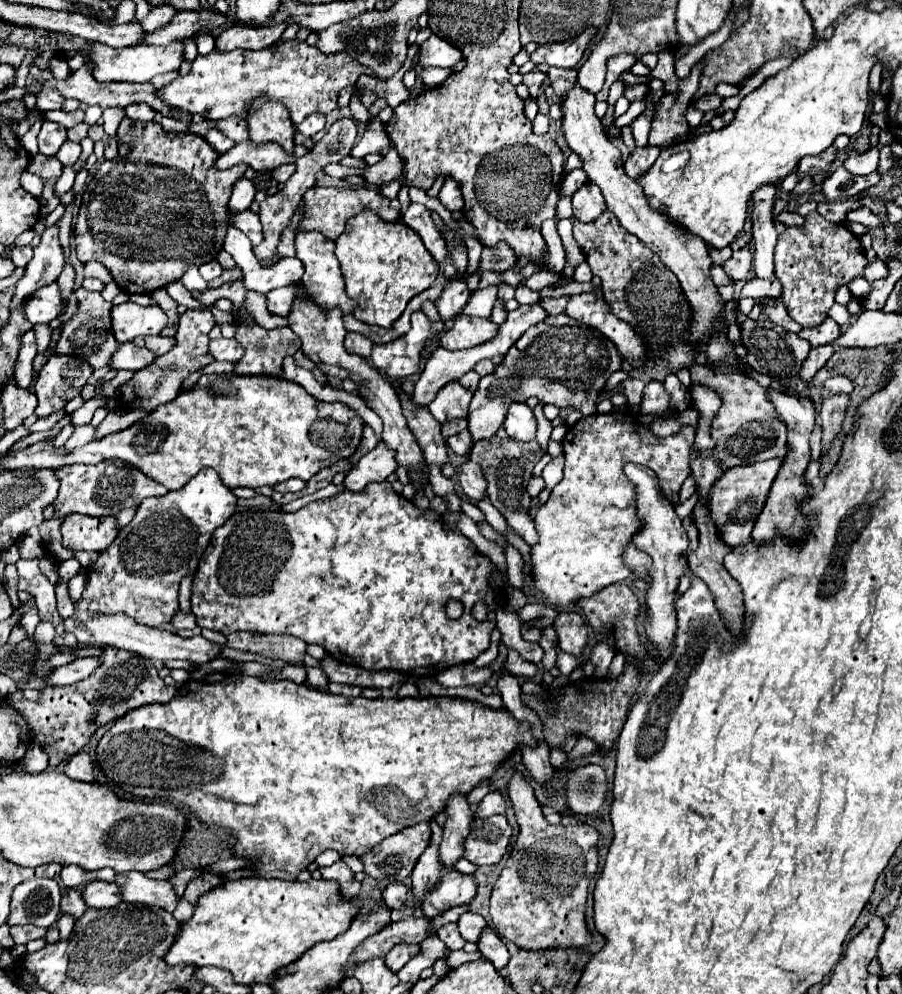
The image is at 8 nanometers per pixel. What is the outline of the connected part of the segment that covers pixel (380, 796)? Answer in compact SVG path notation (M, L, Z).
M239 677L239 679L225 679L215 685L205 685L199 681L187 681L177 697L169 701L169 705L145 705L145 709L135 709L115 721L115 725L101 737L97 745L97 761L101 771L125 793L131 797L151 799L151 801L169 801L169 803L183 803L183 807L191 809L199 819L201 817L221 817L221 827L233 829L237 833L237 849L233 855L239 857L253 857L255 863L251 869L257 877L265 879L287 879L293 881L297 875L315 861L315 857L327 849L337 851L341 857L355 855L361 857L369 853L377 843L385 837L421 821L431 821L439 811L445 809L449 797L455 793L467 795L485 779L491 779L497 767L511 757L523 745L537 747L537 739L531 733L531 727L525 721L517 721L505 709L493 709L479 701L459 699L459 697L415 697L415 699L349 699L339 697L329 691L313 689L307 685L297 685L293 681L261 681L259 677Z

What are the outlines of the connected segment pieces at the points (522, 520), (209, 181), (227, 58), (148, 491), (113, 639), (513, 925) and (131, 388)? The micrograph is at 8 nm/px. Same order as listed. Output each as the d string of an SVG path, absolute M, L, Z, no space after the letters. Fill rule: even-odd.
M501 427L493 437L485 439L485 441L477 441L477 445L473 445L471 449L471 461L479 463L483 469L483 477L487 479L487 495L491 499L491 503L501 511L501 515L507 519L509 527L519 533L529 545L535 545L539 535L535 531L535 523L533 517L529 515L531 509L531 497L525 489L527 481L533 475L533 467L535 463L545 455L545 449L541 449L537 445L537 441L517 441L513 437L509 437L505 433L505 429Z
M125 117L119 125L119 139L133 143L131 153L125 159L113 159L101 163L93 179L83 191L75 223L75 251L81 263L103 263L115 283L127 293L153 293L171 281L179 281L191 265L203 265L213 261L221 251L229 213L227 203L237 179L247 171L247 165L235 165L227 171L215 167L217 151L195 133L167 133L157 121L135 121Z
M287 41L259 51L235 49L231 53L213 51L211 55L197 57L193 69L185 77L177 77L171 85L159 89L157 97L171 107L189 113L199 113L205 119L219 117L245 117L247 103L255 97L269 97L281 101L291 115L293 125L299 125L309 113L331 113L337 107L339 93L355 85L361 75L377 77L369 67L361 65L347 53L325 55L319 49L305 45L305 41Z
M105 459L97 465L61 467L61 469L57 469L57 477L61 477L61 487L59 487L57 499L53 501L55 513L51 519L45 521L49 533L41 533L41 537L43 537L47 553L59 563L73 559L73 551L65 549L59 541L59 527L67 515L71 515L71 513L99 515L99 517L101 515L117 515L121 509L139 505L145 497L159 497L159 495L167 493L167 489L161 487L157 481L149 479L137 467L133 467L131 463L125 463L121 459Z
M75 613L73 617L65 619L65 629L71 631L79 643L97 643L97 645L109 645L117 649L127 649L133 651L141 657L155 659L155 661L167 661L167 659L183 659L191 661L197 665L203 665L207 661L213 661L221 657L221 645L207 641L201 635L183 639L171 631L161 631L157 627L147 627L147 625L137 625L135 621L129 621L125 615L113 615L113 617L89 617L89 613Z
M515 773L509 781L509 797L519 823L519 837L515 849L511 851L505 869L501 871L493 893L491 893L491 921L493 929L507 941L529 949L539 951L547 947L581 947L591 943L591 933L585 925L585 903L587 903L587 887L597 871L597 841L599 833L595 827L583 825L549 825L541 813L541 805L533 795L533 787L529 781Z
M187 309L181 315L179 329L175 335L177 345L171 351L167 351L165 355L157 357L155 363L151 363L149 367L137 371L137 375L129 383L125 383L121 387L121 391L129 391L127 395L135 395L135 401L137 401L137 393L139 393L139 403L141 403L141 407L147 407L147 409L155 409L163 403L173 401L179 395L181 381L185 377L189 377L189 373L195 373L197 369L203 369L205 365L209 365L213 361L213 357L209 355L209 349L207 349L209 331L213 327L215 327L215 317L209 309ZM137 381L139 381L139 385L137 385Z

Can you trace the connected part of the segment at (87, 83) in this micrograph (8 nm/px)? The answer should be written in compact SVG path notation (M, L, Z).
M83 65L77 73L71 73L65 81L45 81L37 83L31 93L39 89L57 89L65 99L77 99L87 105L99 105L101 109L107 107L127 107L131 103L153 103L157 89L151 83L99 83L93 81L89 65Z

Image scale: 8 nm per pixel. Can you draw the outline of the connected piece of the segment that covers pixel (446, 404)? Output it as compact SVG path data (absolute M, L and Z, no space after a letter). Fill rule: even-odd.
M453 381L443 389L439 389L437 397L427 405L427 409L439 423L445 423L449 419L465 417L471 397L473 397L471 391L463 389L457 381Z

